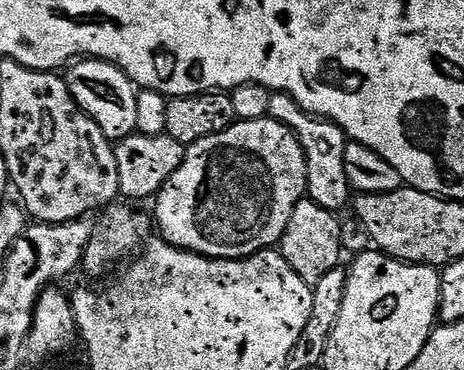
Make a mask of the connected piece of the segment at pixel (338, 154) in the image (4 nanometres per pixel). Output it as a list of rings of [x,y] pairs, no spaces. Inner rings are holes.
[[[272,92],[268,116],[285,124],[302,146],[308,179],[307,199],[335,213],[339,213],[340,208],[346,207],[347,204],[349,207],[354,189],[346,176],[346,146],[350,141],[344,131],[330,119],[310,115],[293,96],[288,96],[285,92]]]

